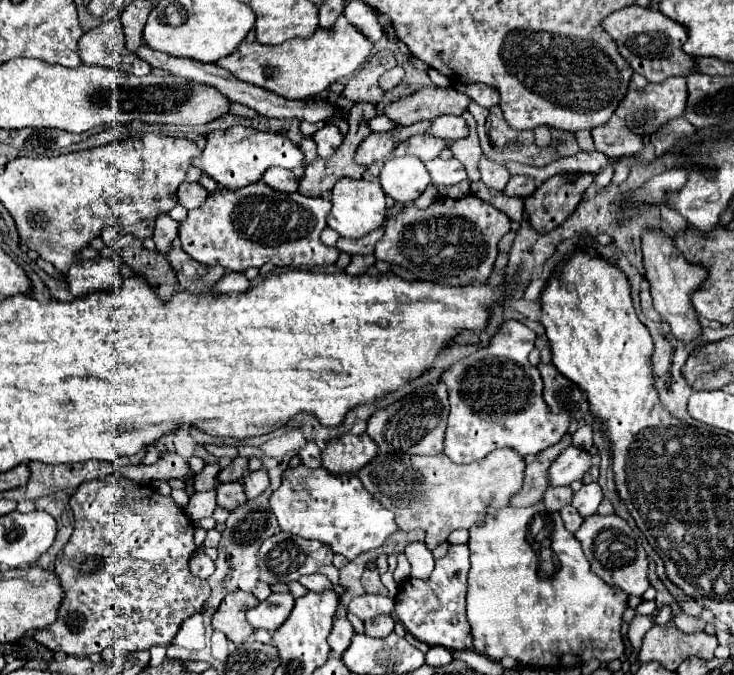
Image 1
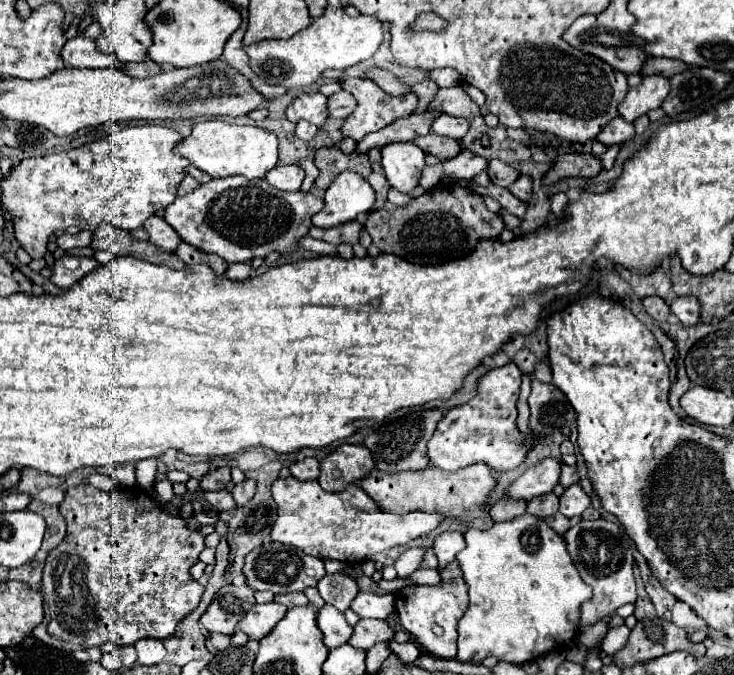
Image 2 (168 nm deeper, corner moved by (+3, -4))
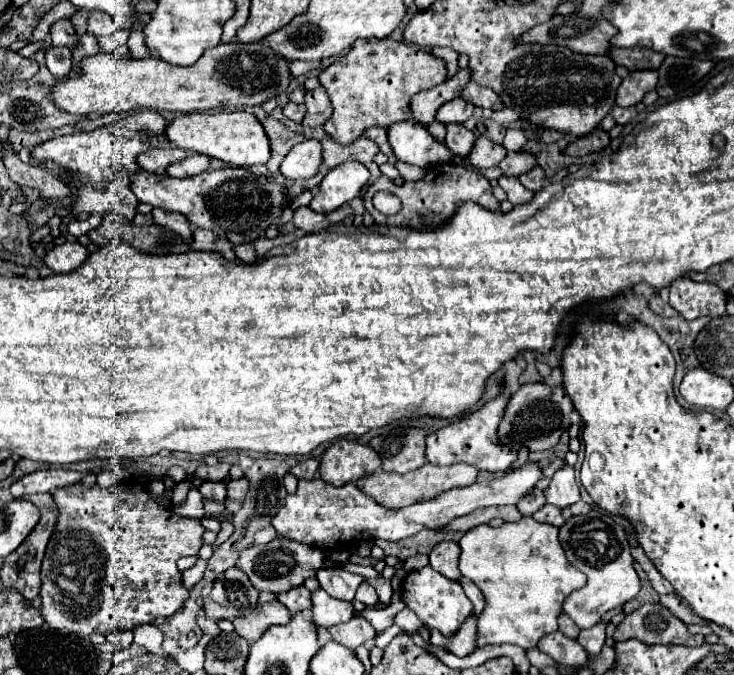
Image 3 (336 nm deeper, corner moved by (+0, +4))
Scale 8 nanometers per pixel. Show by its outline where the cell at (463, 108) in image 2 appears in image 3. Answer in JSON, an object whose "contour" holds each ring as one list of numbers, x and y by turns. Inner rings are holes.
{"contour":[[474,81,462,91,462,99,472,103,472,105,476,105,476,107,488,107,492,111,504,107,500,97,490,87,482,87,482,85,474,83]]}

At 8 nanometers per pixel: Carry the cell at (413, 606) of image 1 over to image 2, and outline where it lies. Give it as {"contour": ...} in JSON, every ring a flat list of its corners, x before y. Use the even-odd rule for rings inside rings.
{"contour":[[457,561,441,569,441,583,433,587,405,587,395,595,395,609,401,627,423,647,427,653,441,659,457,657,457,621,467,609,467,583]]}

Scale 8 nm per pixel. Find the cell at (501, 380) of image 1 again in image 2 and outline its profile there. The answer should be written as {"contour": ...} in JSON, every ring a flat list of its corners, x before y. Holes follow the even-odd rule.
{"contour":[[511,361,503,367,489,369,477,383,475,397,459,407,451,407,437,425,433,439,429,441,429,459,435,467,445,471,457,471,473,463,487,463,493,471,509,471,519,467,537,443,545,441,545,435,533,437,533,433,521,433,517,427,517,399,519,399,521,369]]}

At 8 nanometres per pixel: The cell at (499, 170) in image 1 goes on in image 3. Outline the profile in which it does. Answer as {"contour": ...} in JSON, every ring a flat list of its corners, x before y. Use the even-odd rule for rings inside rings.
{"contour":[[516,151,516,153,508,153,504,157,504,161,500,163,500,169,504,175,522,175,526,171,530,171,532,167,536,167,536,157,528,151]]}

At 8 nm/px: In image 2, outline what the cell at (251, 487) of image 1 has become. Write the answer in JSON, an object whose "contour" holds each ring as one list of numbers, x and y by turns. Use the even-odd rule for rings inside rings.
{"contour":[[245,479,243,483,239,483,239,485,233,487,235,503,237,503,237,505,245,505,245,503,249,503,249,501,253,499,255,491,257,491,257,483,255,483,253,479]]}

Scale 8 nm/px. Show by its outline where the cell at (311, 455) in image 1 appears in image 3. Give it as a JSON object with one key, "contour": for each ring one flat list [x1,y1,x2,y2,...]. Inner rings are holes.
{"contour":[[308,459,308,461,302,461,302,463,296,463,290,473,296,477,296,479,314,479,316,477,316,471,318,471,318,461,316,459]]}

